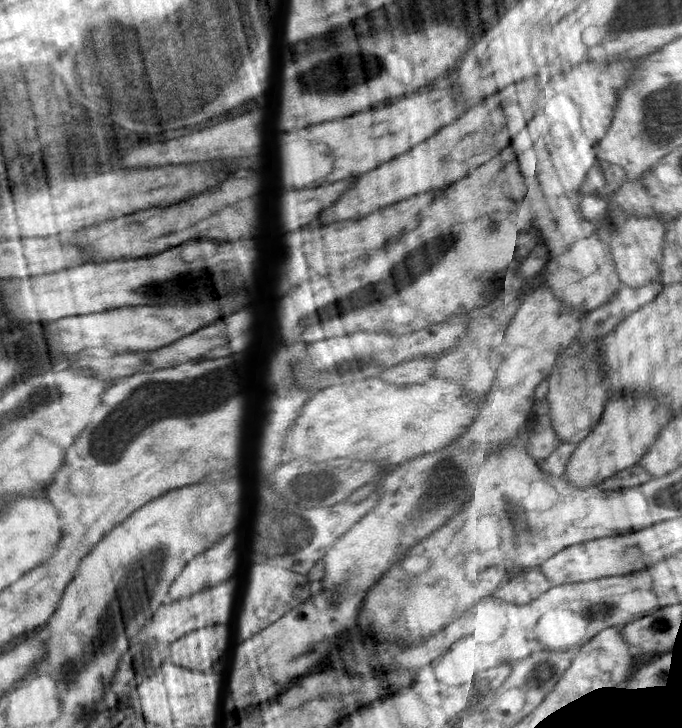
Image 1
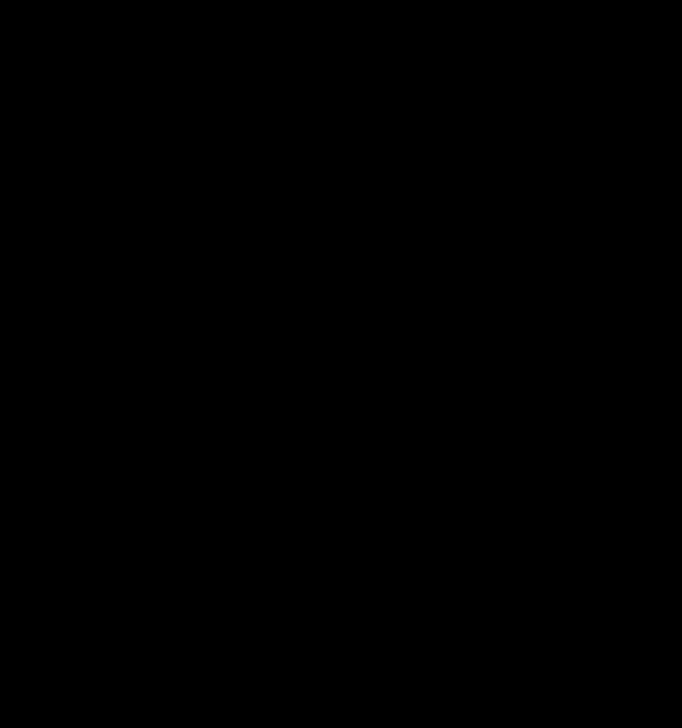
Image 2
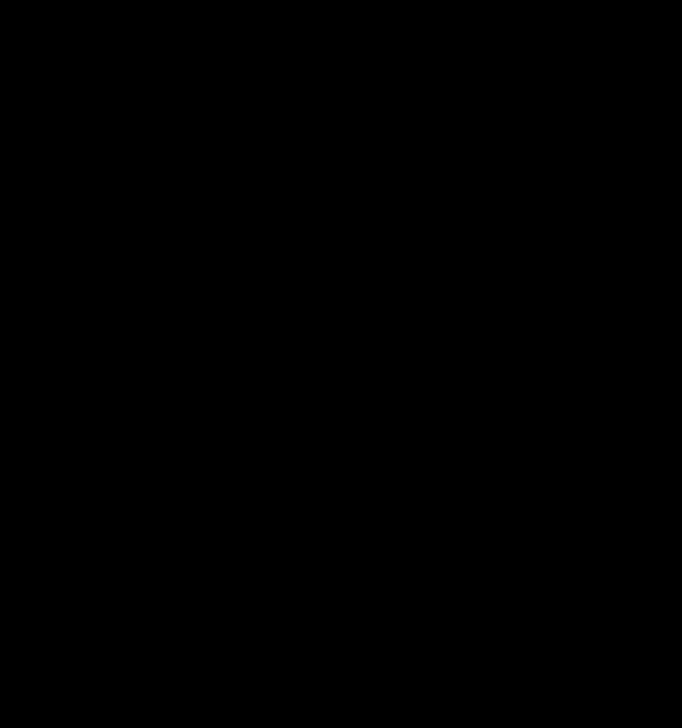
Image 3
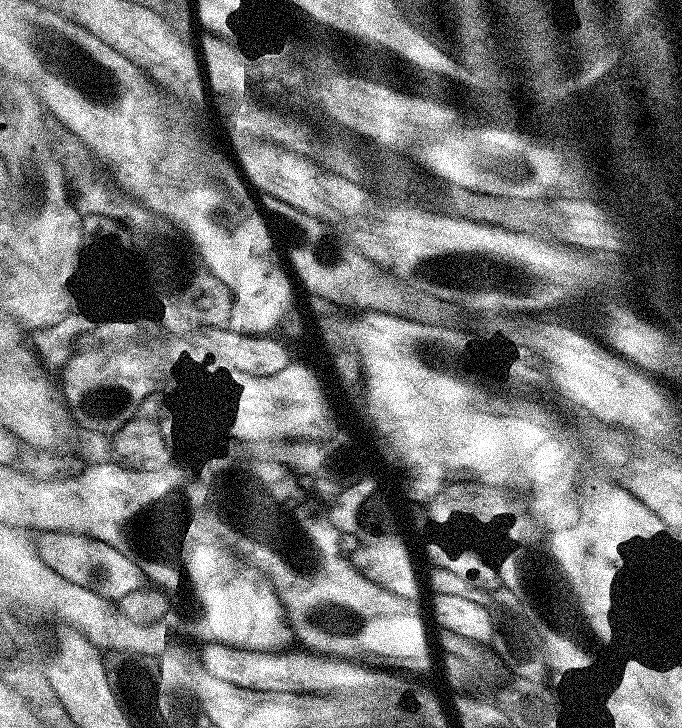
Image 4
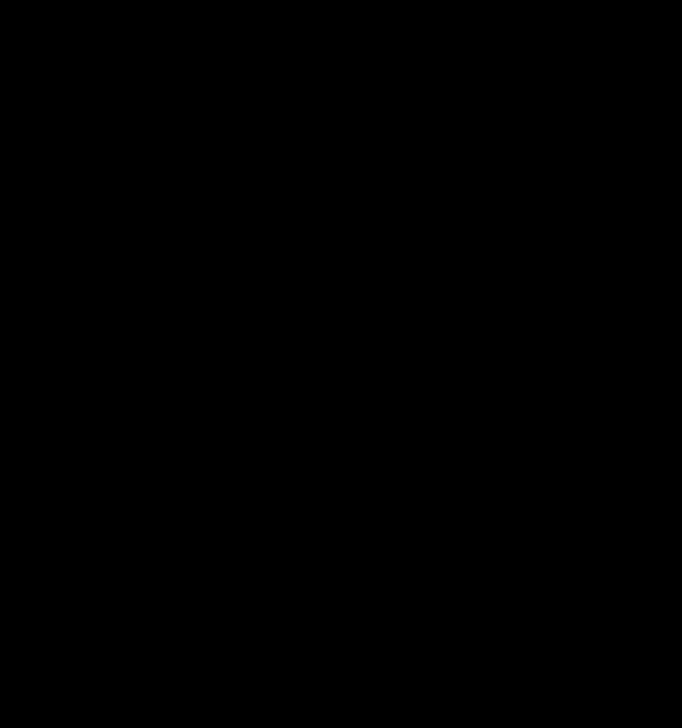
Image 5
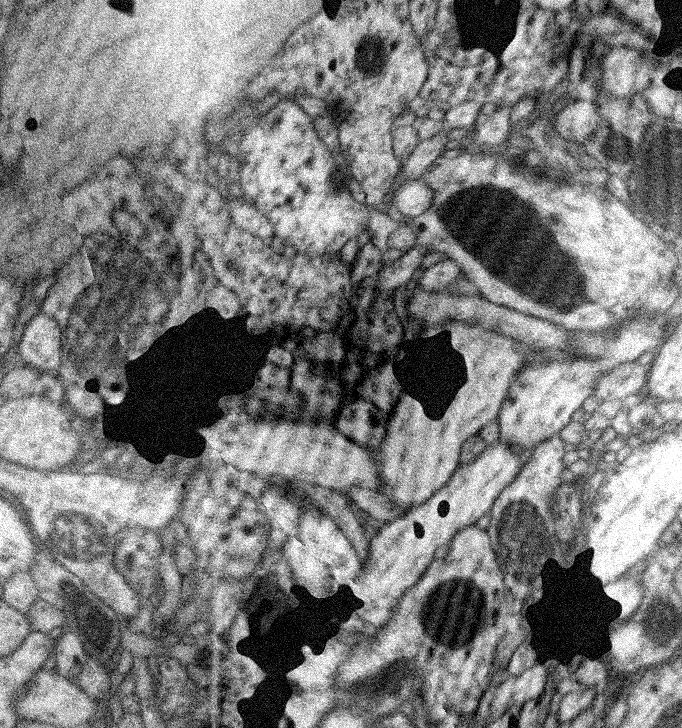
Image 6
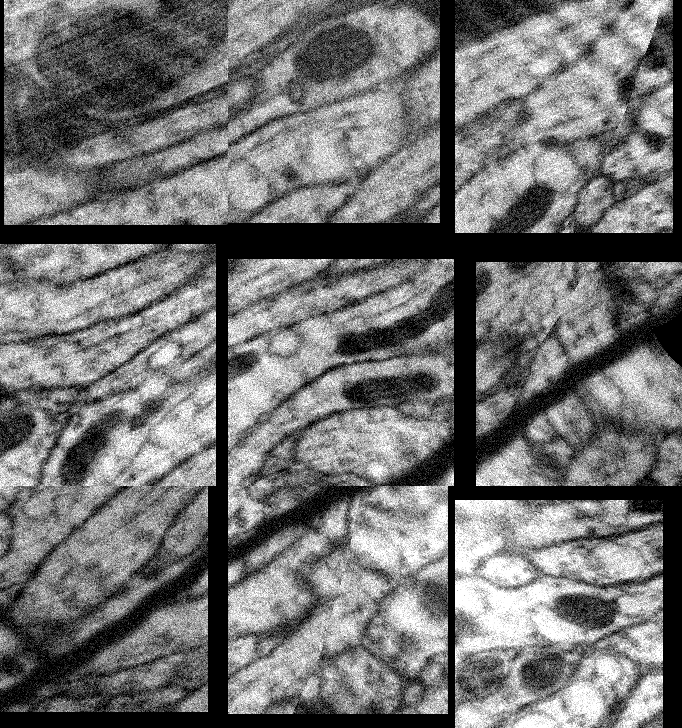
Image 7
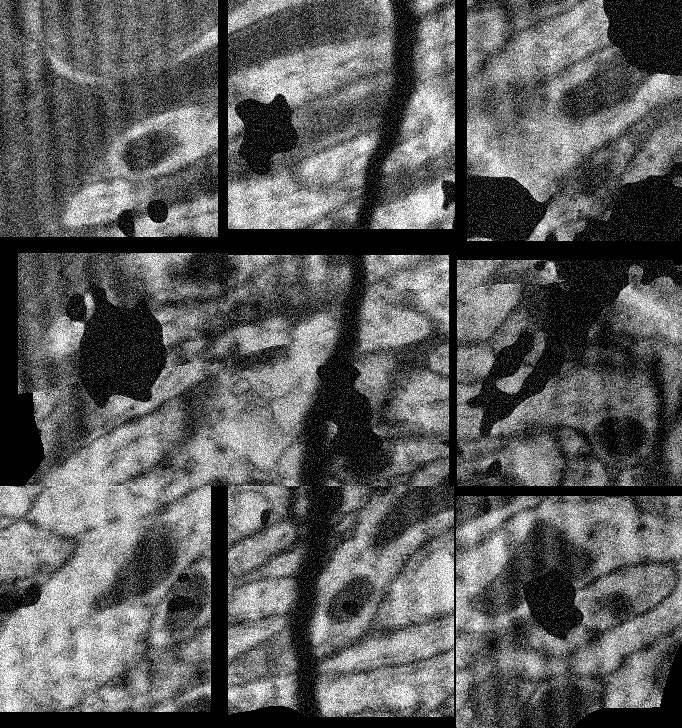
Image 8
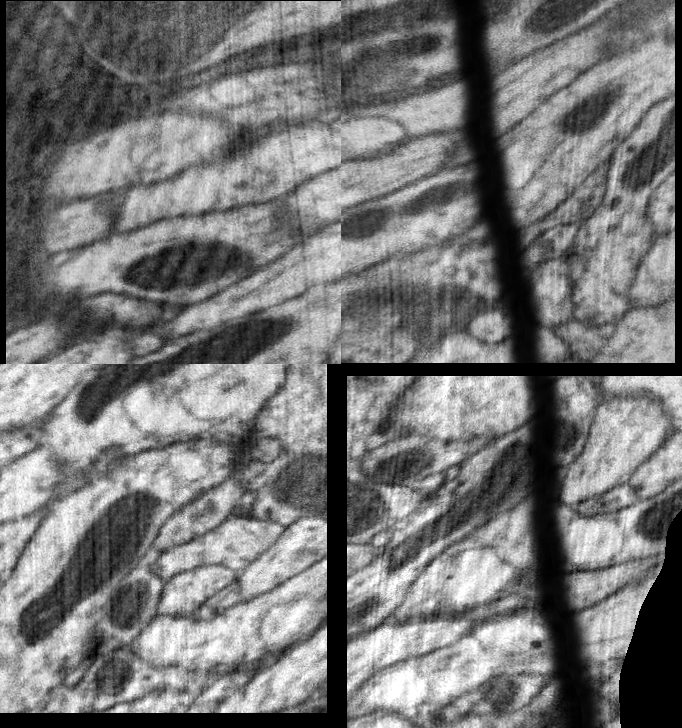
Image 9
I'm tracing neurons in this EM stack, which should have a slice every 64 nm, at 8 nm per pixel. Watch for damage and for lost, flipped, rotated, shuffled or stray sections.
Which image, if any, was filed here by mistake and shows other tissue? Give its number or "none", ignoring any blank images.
6

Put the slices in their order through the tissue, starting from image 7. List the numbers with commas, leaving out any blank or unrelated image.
7, 1, 9, 4, 8

